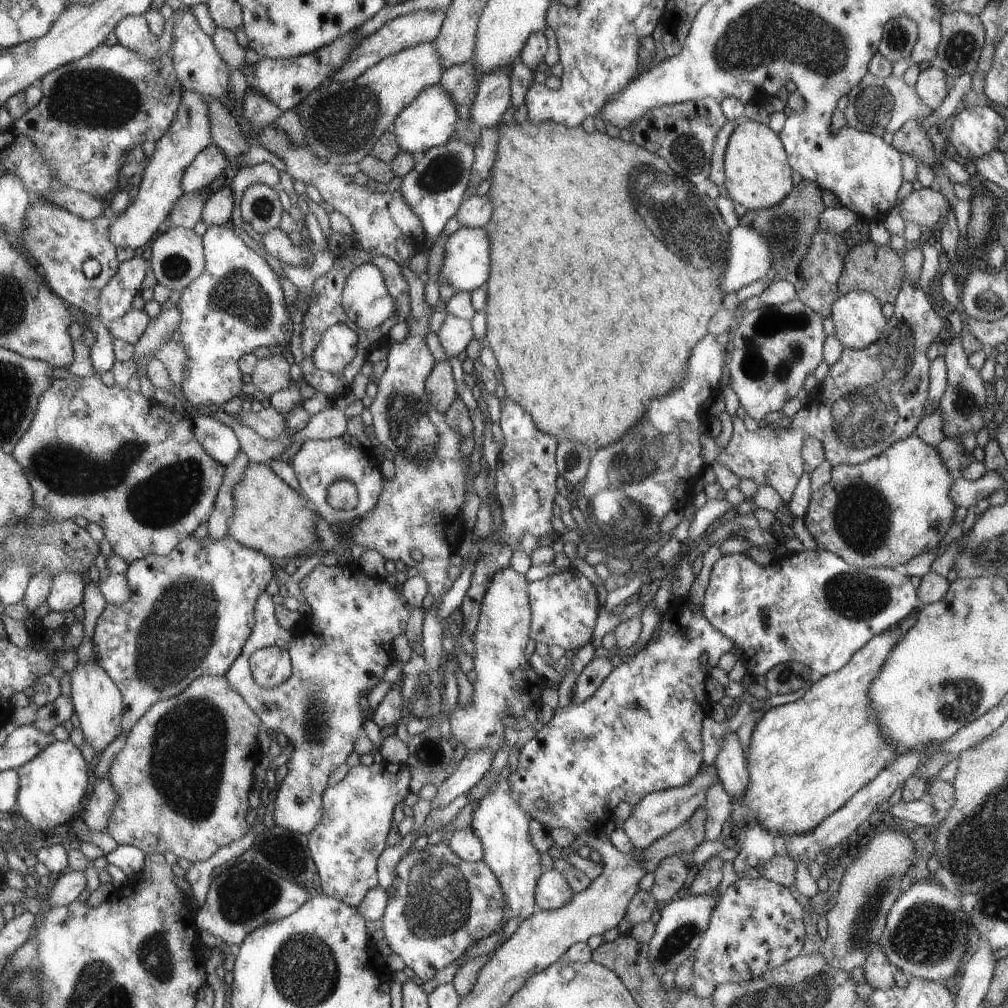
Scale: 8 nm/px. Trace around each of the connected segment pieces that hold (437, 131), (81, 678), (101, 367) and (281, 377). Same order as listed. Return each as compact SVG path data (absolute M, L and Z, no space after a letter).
M438 83L432 88L424 89L398 114L392 125L392 131L402 151L418 156L432 147L446 144L459 126L458 106L452 100L451 95Z
M78 662L72 675L72 697L77 706L77 714L86 740L93 748L104 751L120 734L123 733L123 720L126 712L126 702L123 690L116 684L112 675L98 662L87 666Z
M89 316L85 325L91 326L98 335L97 343L93 346L93 363L96 367L97 374L104 376L106 372L112 371L116 360L116 350L114 350L114 335L110 326L104 322L101 316Z
M286 353L257 360L251 382L270 398L275 392L292 385L294 378L289 374L291 360Z

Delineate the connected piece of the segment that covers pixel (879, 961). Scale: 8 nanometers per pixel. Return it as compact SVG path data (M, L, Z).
M878 943L873 946L867 956L863 969L865 970L866 988L868 990L888 990L895 986L894 978L896 976L894 976L894 972L898 968L888 960Z

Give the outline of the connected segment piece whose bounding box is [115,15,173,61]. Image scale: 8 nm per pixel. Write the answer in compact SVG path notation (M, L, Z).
M142 15L127 16L115 31L122 44L147 61L160 60L171 50L172 34L166 30L164 34L156 36L149 29L147 20Z

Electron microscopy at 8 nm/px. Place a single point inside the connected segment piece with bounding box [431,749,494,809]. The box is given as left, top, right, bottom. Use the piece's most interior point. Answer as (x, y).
(470, 770)

